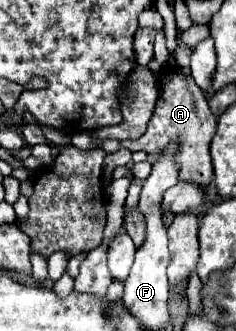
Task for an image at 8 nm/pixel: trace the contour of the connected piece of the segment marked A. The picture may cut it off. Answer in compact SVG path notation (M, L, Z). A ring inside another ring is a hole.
M164 68L162 76L160 76L160 96L158 96L158 104L154 110L154 116L148 124L148 130L142 138L138 140L99 140L91 136L87 132L81 132L72 136L72 145L82 149L102 148L106 154L116 152L116 150L144 150L146 154L154 154L158 156L158 152L162 152L162 148L166 148L166 144L170 140L182 140L182 152L178 154L178 166L180 166L180 180L186 180L190 184L198 184L200 188L208 188L212 184L212 160L210 160L210 142L216 134L216 118L212 116L206 96L202 96L202 90L194 84L194 80L190 76L182 76L178 72L174 72L172 68Z

